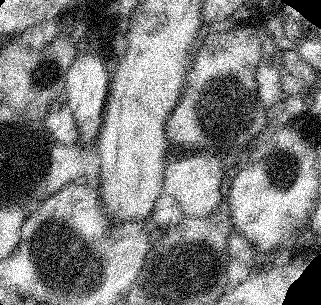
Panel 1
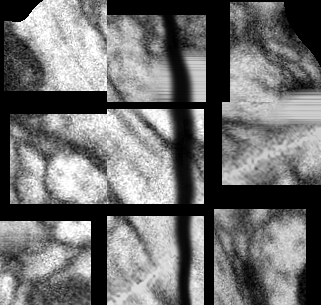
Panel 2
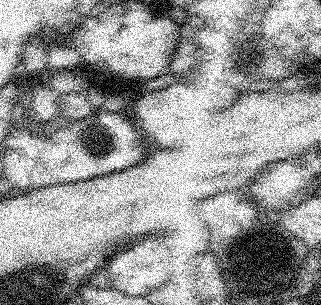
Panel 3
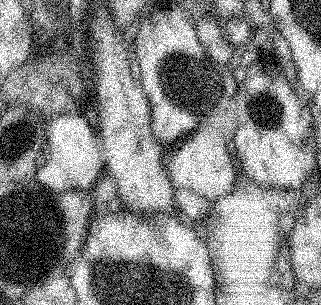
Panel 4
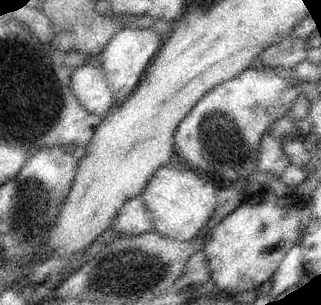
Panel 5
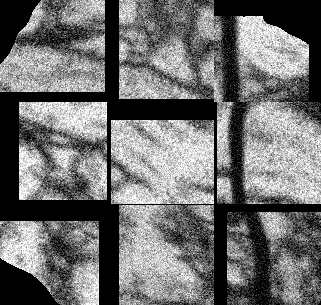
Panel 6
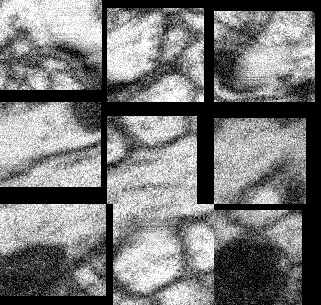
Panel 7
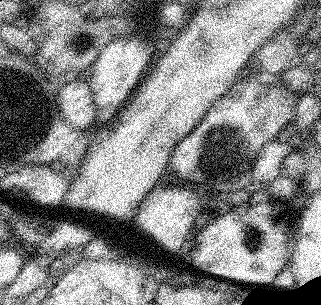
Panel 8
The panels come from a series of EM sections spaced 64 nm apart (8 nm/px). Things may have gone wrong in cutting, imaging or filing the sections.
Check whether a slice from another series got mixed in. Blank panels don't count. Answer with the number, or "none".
none

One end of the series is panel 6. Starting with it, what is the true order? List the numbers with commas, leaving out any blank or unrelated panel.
6, 2, 3, 7, 5, 8, 1, 4

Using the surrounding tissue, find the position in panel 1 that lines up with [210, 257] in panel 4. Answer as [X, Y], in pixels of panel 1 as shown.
[149, 256]

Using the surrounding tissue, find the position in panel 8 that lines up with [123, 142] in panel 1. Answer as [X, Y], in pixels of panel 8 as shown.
[122, 153]

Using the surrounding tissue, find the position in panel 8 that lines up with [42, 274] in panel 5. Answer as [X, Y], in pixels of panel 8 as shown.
[62, 240]

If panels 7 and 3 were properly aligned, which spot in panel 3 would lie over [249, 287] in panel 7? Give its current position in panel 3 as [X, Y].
[265, 271]

